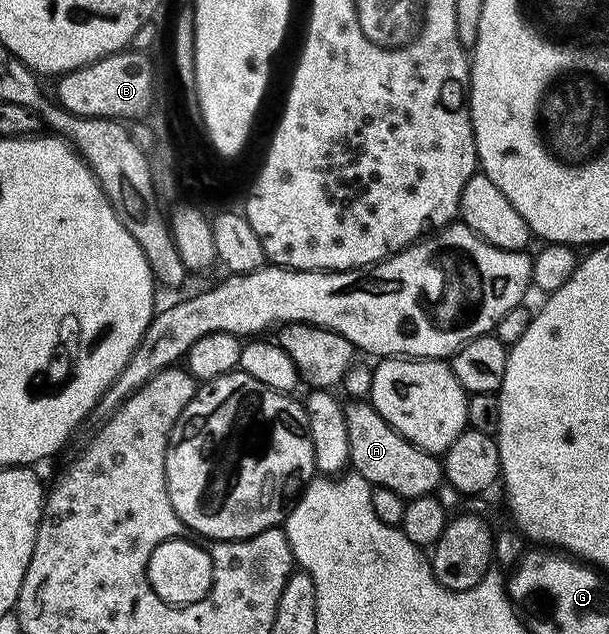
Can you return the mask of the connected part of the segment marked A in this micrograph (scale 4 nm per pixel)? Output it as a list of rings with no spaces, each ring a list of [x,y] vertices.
[[[351,400],[343,407],[345,428],[349,431],[351,449],[350,469],[359,474],[372,486],[393,488],[401,497],[408,500],[426,494],[434,495],[439,482],[444,481],[443,463],[434,454],[428,454],[420,446],[405,440],[384,420],[375,407],[367,400]]]

